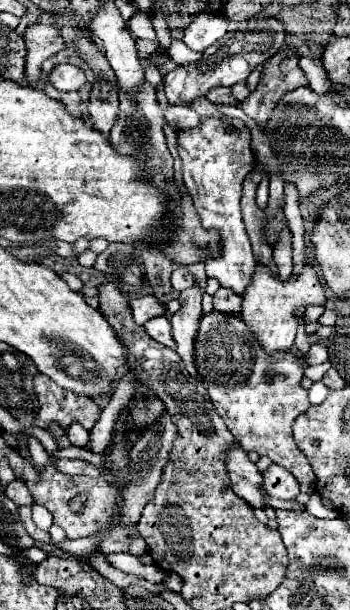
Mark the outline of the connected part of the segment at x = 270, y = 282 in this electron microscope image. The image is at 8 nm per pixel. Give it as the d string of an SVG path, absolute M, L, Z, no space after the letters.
M305 260L305 270L299 278L289 278L287 282L281 282L279 276L269 274L269 270L261 264L257 264L255 272L255 282L251 284L251 290L243 296L243 310L241 310L241 320L249 326L251 334L255 340L261 344L263 352L275 354L275 352L291 352L293 350L293 340L297 332L297 318L293 316L293 310L297 306L309 306L309 304L325 304L325 290L321 282L317 280L317 274L313 266L309 264L311 260Z

